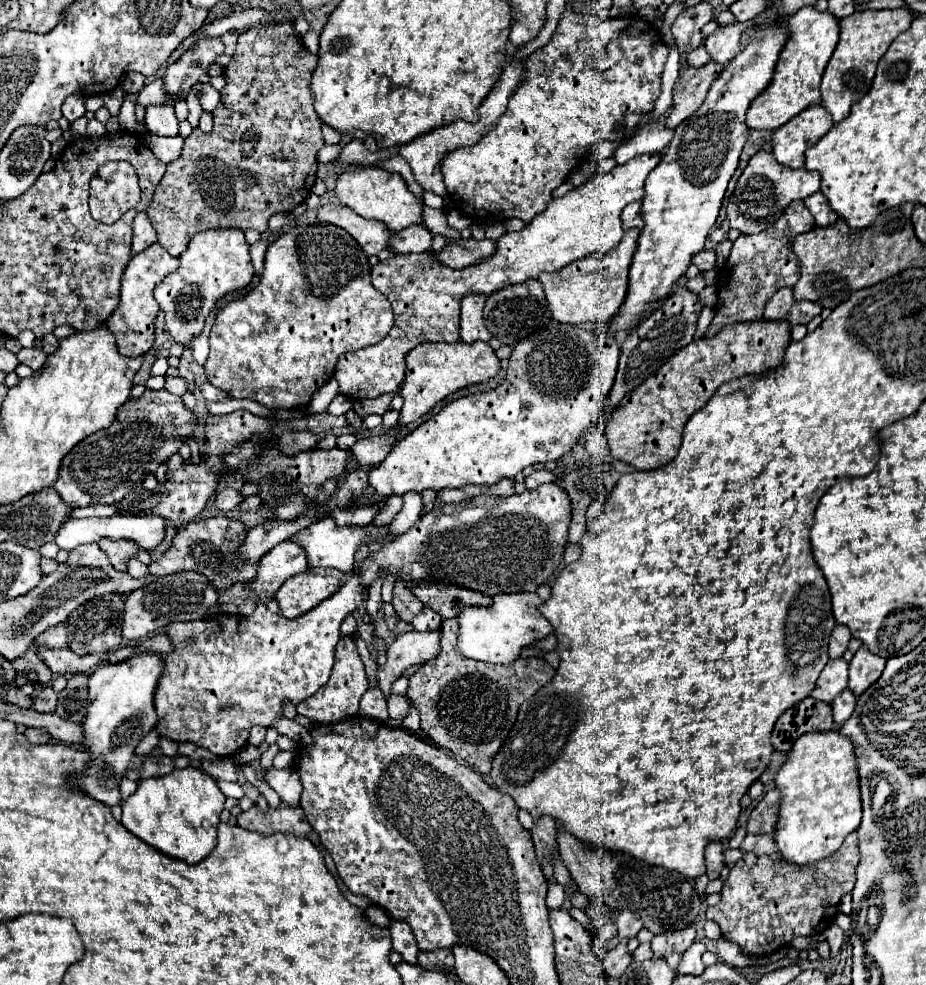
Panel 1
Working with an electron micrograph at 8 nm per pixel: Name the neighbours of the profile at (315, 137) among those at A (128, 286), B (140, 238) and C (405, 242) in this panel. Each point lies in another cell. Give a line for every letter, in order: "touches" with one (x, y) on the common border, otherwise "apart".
A: touches (167, 250)
B: touches (152, 226)
C: apart

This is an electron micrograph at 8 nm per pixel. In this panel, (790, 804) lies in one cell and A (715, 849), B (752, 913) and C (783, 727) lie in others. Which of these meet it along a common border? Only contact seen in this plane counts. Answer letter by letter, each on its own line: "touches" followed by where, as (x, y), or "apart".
A: apart
B: touches (777, 845)
C: touches (807, 733)

